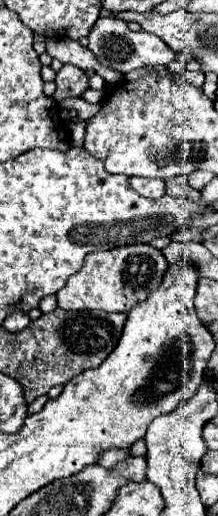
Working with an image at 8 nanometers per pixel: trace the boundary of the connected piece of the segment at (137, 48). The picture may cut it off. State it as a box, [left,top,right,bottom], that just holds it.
[88,17,176,73]

